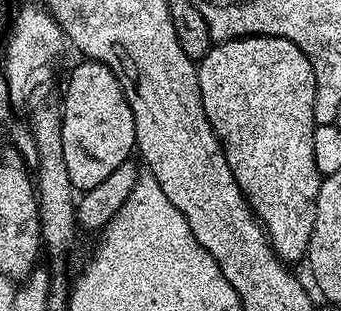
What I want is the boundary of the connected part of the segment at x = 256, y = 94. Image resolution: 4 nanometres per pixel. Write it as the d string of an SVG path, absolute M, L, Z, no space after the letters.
M249 36L247 38L232 38L228 42L217 42L213 45L212 51L198 62L198 88L202 92L202 108L218 136L218 140L224 149L226 160L230 164L230 172L234 172L234 180L238 180L238 188L244 193L244 199L250 204L250 208L260 220L260 225L264 227L269 242L272 243L272 250L280 257L280 261L285 264L292 262L303 263L305 261L310 236L314 232L314 216L316 215L316 201L322 175L314 164L314 132L317 125L314 120L314 68L300 49L290 40L285 38L266 38L263 36Z

